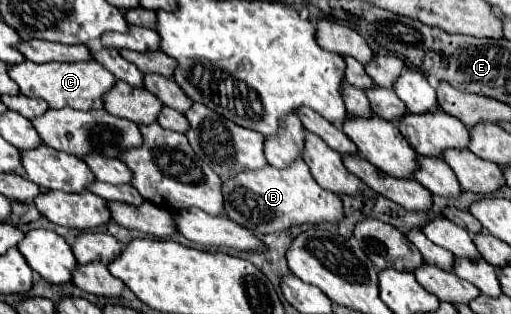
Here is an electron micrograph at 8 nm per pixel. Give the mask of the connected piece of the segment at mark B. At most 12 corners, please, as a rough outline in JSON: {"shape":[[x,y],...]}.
{"shape":[[304,160],[222,180],[224,214],[270,234],[340,222]]}

